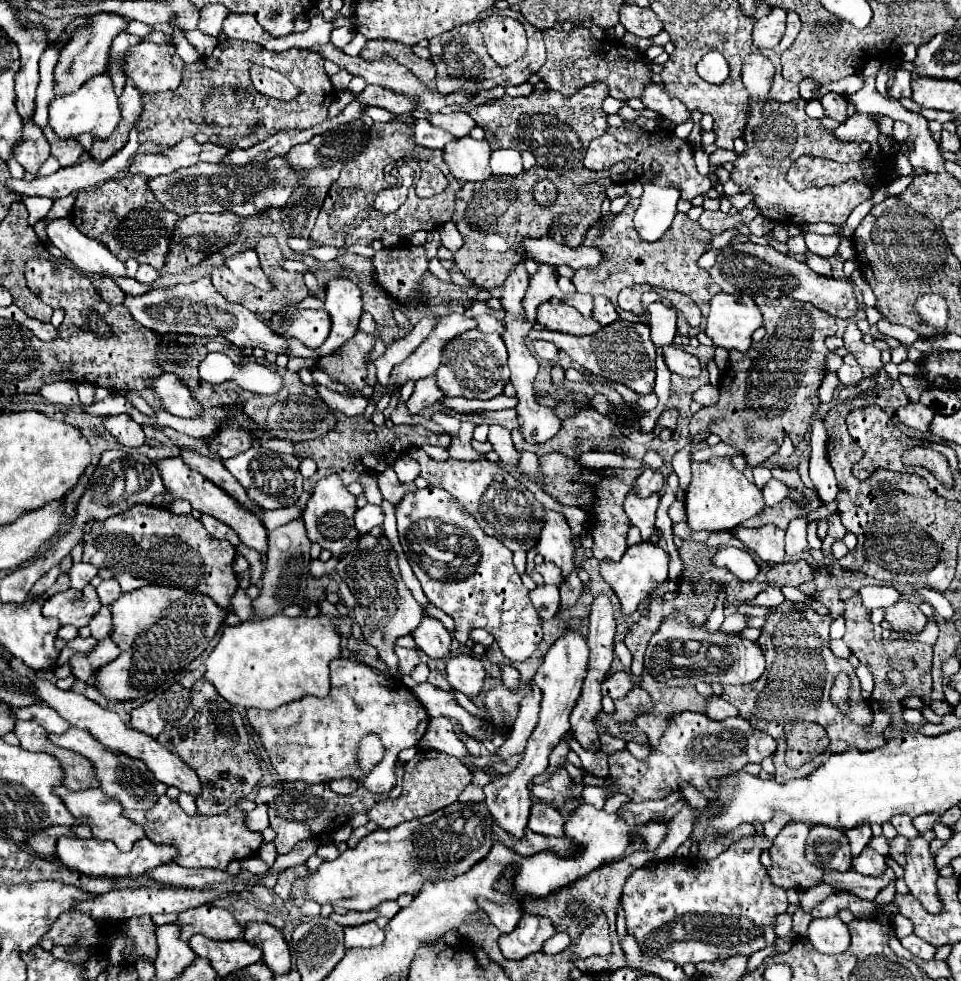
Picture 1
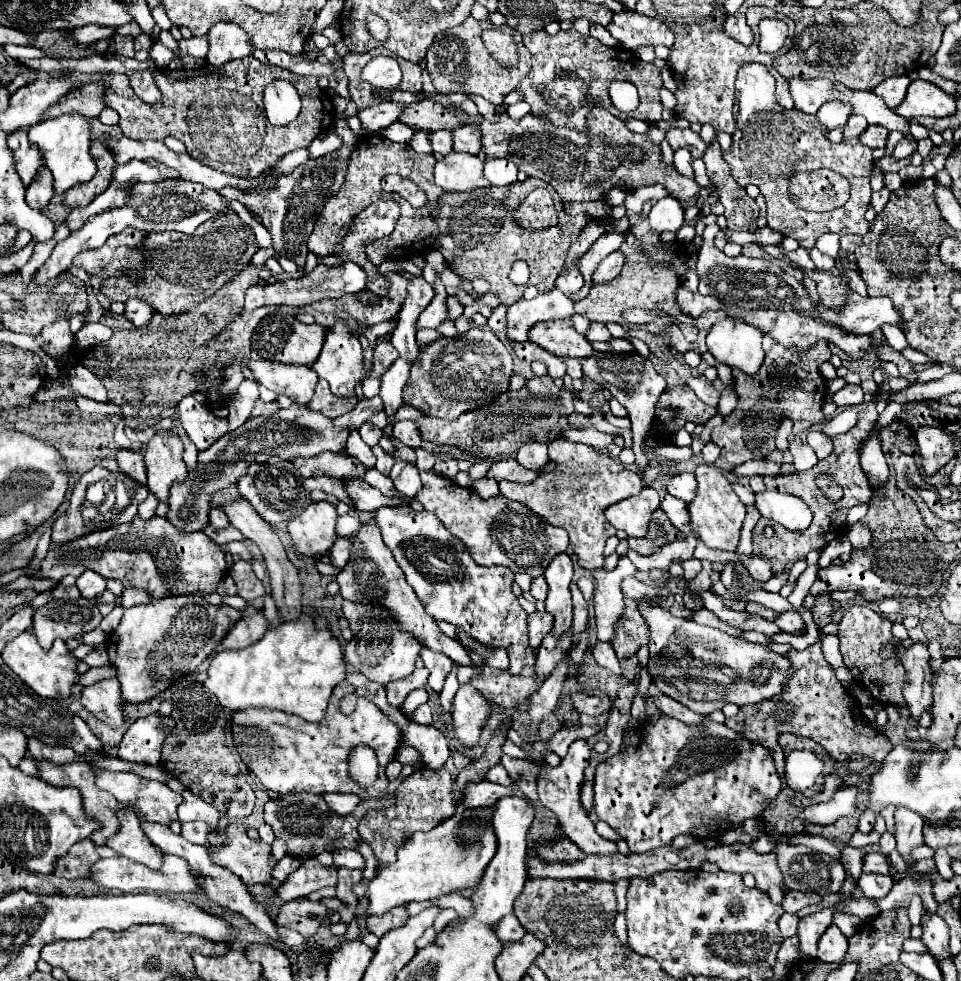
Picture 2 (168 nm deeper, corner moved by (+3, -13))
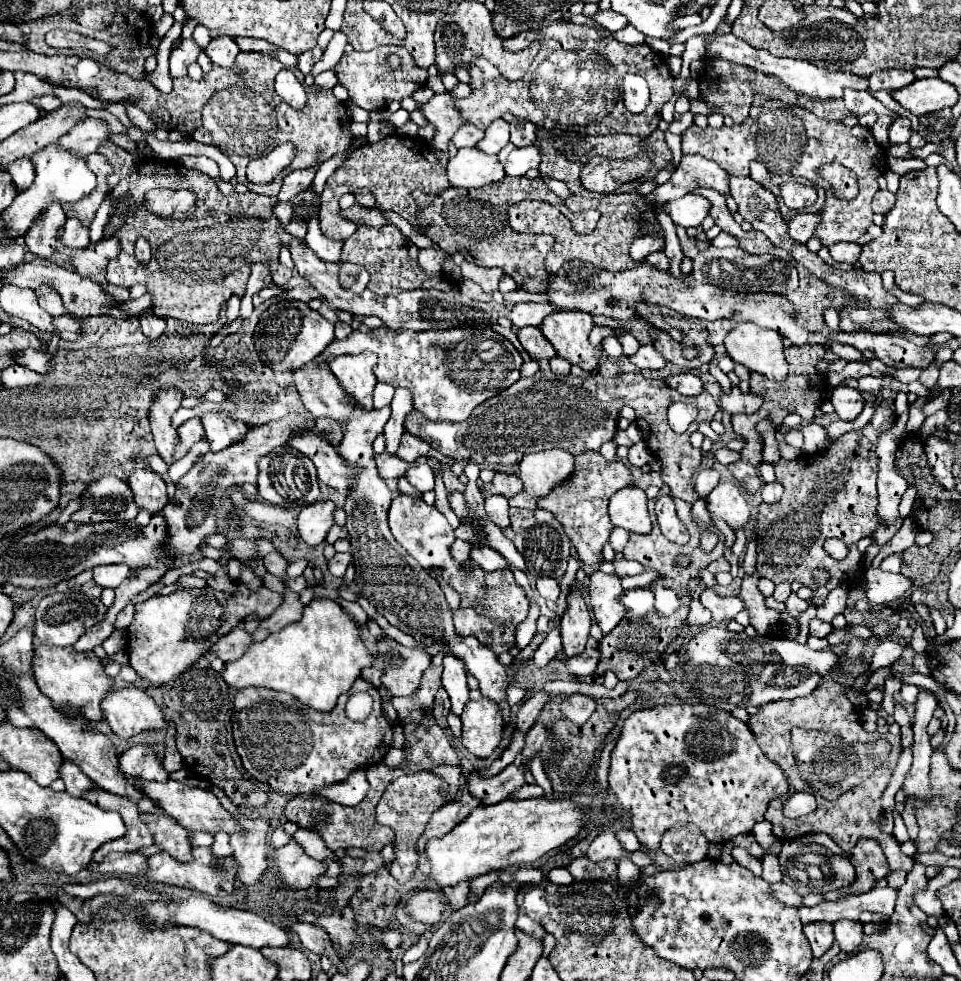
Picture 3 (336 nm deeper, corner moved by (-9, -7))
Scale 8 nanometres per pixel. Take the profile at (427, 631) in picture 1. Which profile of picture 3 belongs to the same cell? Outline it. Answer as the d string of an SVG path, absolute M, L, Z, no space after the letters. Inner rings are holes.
M445 654L443 658L443 688L449 694L451 700L451 710L455 714L463 712L465 702L469 700L469 688L467 688L467 678L465 678L465 666L461 662L461 658L453 656L453 654Z

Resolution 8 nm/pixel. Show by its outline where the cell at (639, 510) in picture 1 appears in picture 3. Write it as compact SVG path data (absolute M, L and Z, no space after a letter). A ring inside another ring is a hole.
M631 486L613 494L609 502L609 516L613 526L625 528L629 532L647 534L651 530L651 518L647 512L645 490Z

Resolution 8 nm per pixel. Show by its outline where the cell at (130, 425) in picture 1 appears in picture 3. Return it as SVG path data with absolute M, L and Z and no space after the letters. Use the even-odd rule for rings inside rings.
M145 468L145 470L133 470L129 476L129 486L135 494L137 506L149 510L151 514L159 514L163 510L163 506L169 502L167 500L167 492L165 492L165 482L163 478Z

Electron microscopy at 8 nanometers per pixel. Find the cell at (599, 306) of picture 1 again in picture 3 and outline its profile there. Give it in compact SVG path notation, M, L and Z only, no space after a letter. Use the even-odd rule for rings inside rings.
M653 344L639 346L639 350L633 356L629 356L629 362L633 362L639 370L661 370L667 364L661 352L653 348Z

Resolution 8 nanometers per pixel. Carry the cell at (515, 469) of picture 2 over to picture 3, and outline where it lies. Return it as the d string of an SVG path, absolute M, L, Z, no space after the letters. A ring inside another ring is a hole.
M497 472L495 478L491 482L487 482L483 488L485 496L505 494L509 498L509 496L515 496L519 492L521 492L521 478L517 478L517 474L507 474L507 472Z

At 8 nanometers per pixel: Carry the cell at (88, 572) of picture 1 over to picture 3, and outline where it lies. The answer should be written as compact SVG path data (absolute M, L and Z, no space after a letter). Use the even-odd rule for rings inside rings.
M111 564L111 566L95 566L93 568L93 580L101 588L115 588L127 578L129 566L125 564Z

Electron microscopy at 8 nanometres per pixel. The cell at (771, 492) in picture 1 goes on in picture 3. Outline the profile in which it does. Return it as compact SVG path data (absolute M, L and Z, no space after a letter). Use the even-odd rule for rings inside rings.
M765 484L763 488L761 488L761 496L763 496L763 502L767 502L767 504L775 504L775 502L779 502L781 500L781 496L783 496L783 486L781 484Z

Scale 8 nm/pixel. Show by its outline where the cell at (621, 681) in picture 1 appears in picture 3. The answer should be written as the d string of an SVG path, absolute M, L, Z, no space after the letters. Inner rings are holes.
M573 694L567 700L563 700L563 704L561 704L563 716L569 718L577 726L585 724L595 708L597 708L595 698L593 696L583 696L583 694Z

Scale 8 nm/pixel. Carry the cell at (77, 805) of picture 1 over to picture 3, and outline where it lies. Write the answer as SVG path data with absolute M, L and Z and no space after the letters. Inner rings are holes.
M141 814L141 820L149 826L155 846L163 852L177 858L177 862L191 862L191 842L189 830L181 828L169 816L155 816L155 814Z

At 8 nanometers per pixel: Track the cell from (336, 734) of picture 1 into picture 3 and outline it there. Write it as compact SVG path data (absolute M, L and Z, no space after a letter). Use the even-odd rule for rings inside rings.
M357 678L353 682L351 690L347 694L341 694L337 706L327 714L317 714L315 710L307 708L305 704L301 704L299 700L295 700L291 694L285 694L285 692L273 692L273 690L265 690L265 688L239 690L235 694L233 738L235 738L235 746L237 746L237 752L243 760L245 770L255 780L261 780L261 782L269 784L271 790L275 790L275 792L295 796L295 794L309 794L309 792L315 792L319 788L343 782L357 768L367 768L367 766L381 764L383 756L393 746L393 724L387 720L387 716L381 708L379 690L373 684L369 684L367 680ZM359 690L369 692L375 700L375 706L373 706L373 712L367 720L353 722L345 716L345 702L349 700L349 696L353 692L359 692Z

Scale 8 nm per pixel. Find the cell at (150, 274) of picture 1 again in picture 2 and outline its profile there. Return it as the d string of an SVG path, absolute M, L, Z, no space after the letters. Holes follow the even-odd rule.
M127 300L125 316L133 322L135 328L143 328L149 324L153 312L151 312L149 304L143 304L143 300Z

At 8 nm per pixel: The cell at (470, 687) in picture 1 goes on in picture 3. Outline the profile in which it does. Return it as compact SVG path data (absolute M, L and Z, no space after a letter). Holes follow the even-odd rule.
M485 696L479 700L469 700L465 704L461 720L463 746L477 758L489 758L501 742L503 732L503 718L501 710L497 710L497 702L489 702Z

